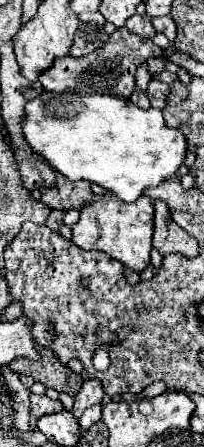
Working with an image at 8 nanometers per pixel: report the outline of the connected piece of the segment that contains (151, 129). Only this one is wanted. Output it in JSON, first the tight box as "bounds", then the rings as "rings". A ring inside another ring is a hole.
{"bounds":[23,91,187,203],"rings":[[[43,91],[25,105],[23,115],[23,135],[33,153],[45,157],[43,161],[69,181],[89,181],[101,185],[107,193],[119,197],[125,203],[133,203],[143,195],[147,187],[159,185],[177,173],[185,159],[187,143],[181,131],[169,129],[165,125],[159,109],[139,109],[129,103],[129,99],[111,95],[75,95],[75,93],[49,93]]]}

